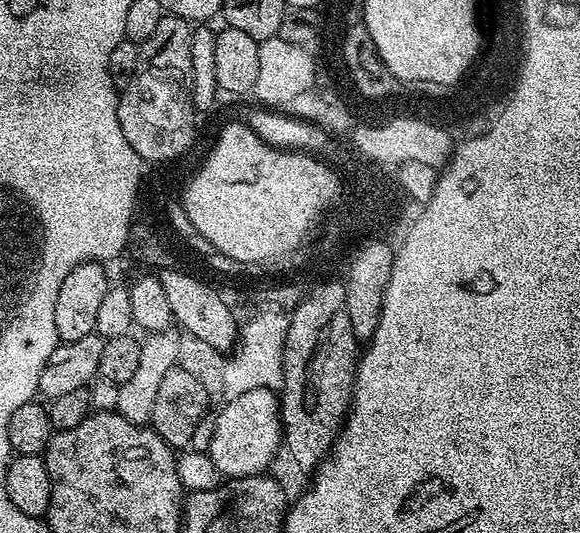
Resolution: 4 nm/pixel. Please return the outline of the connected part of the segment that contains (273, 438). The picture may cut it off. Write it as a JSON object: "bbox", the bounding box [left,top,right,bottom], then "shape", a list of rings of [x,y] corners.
{"bbox":[209,388,284,478],"shape":[[[269,388],[248,390],[227,399],[220,411],[222,413],[215,419],[215,433],[209,450],[216,471],[226,478],[265,473],[278,448],[280,452],[284,444],[279,397]]]}

